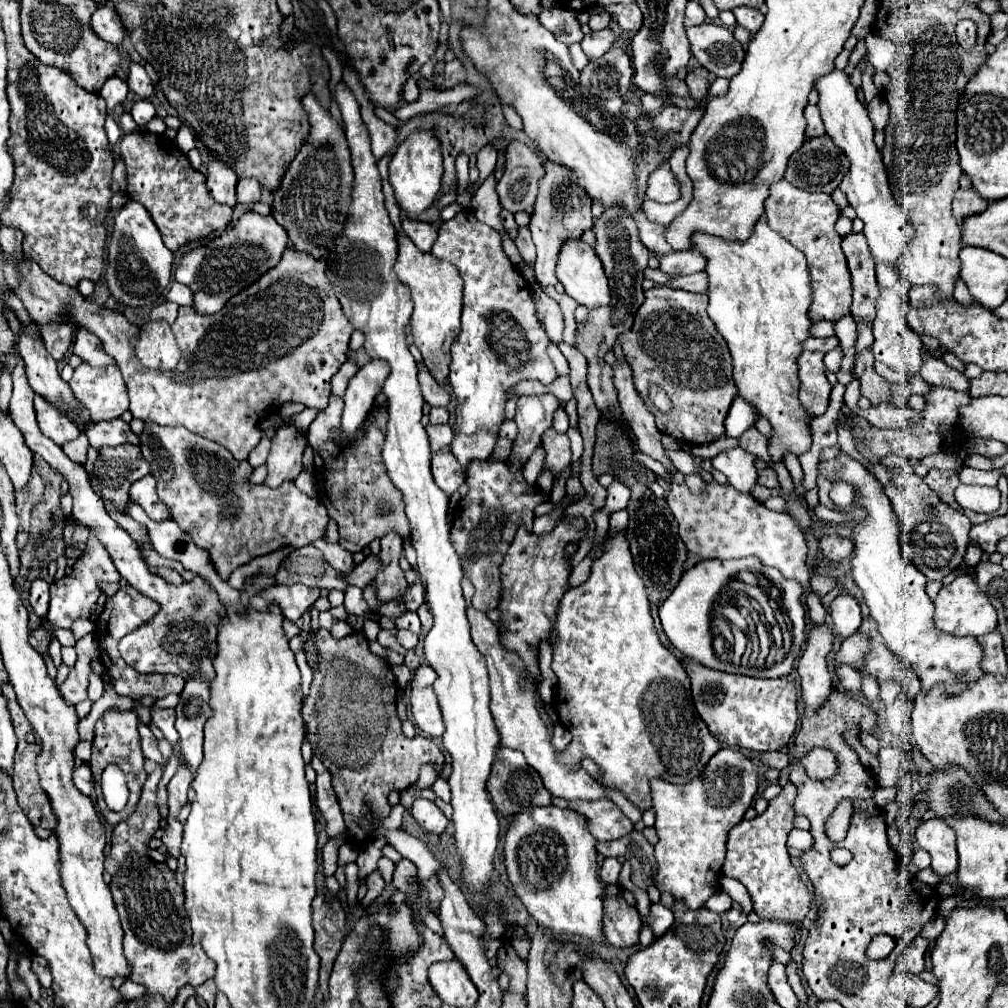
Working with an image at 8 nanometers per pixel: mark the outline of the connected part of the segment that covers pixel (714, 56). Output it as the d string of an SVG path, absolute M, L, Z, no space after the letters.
M713 23L689 27L687 39L691 43L691 53L707 71L725 79L739 73L745 53L727 27Z

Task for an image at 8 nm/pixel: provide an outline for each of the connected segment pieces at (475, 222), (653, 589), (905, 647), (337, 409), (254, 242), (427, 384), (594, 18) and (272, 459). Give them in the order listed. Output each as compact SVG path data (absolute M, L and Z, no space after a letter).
M463 209L451 221L443 221L439 227L437 241L433 243L431 253L437 259L449 261L459 269L463 279L463 315L461 315L461 333L451 345L451 375L449 385L457 399L455 409L455 429L461 435L475 435L477 431L487 431L493 437L499 437L499 427L505 421L505 401L507 393L523 379L537 379L545 385L553 383L559 373L547 355L549 337L535 313L535 301L531 297L529 283L517 267L513 267L503 251L501 233L481 223L473 209Z
M619 467L617 479L621 483L627 483L631 487L631 499L627 503L629 513L629 527L625 531L625 537L631 547L631 555L635 561L637 573L643 577L643 583L647 587L647 595L651 603L661 603L671 595L671 591L677 587L681 575L683 575L683 563L687 559L687 549L677 533L677 521L673 519L673 513L669 511L667 499L657 499L647 487L643 487L635 479L635 469L623 469Z
M839 453L835 459L829 461L819 461L819 475L825 477L827 481L835 483L847 483L855 489L857 493L857 501L855 507L863 509L867 513L867 517L857 517L851 519L851 541L853 541L853 557L851 557L851 575L853 581L861 587L865 603L869 607L871 617L877 621L879 625L879 633L885 639L885 645L897 653L899 657L907 659L919 673L921 677L921 685L923 689L933 687L935 683L943 681L949 687L959 687L959 681L973 681L979 679L983 675L979 661L981 661L981 647L977 643L977 639L973 637L953 637L949 633L943 633L935 627L933 623L933 603L925 593L925 585L927 579L921 571L917 571L917 567L909 565L903 561L903 555L899 551L899 527L897 527L897 517L893 515L893 507L889 505L889 499L885 497L885 493L881 491L881 485L877 483L877 479L853 457L849 457L847 453Z
M331 395L329 407L323 409L307 429L307 439L315 451L315 481L319 483L319 499L325 503L329 515L339 525L339 545L355 553L369 545L369 535L379 531L397 531L401 537L409 535L409 523L403 511L399 489L391 483L383 459L383 439L387 415L381 409L367 431L359 431L355 437L345 437L345 445L337 445L331 437L333 431L341 431L343 399Z
M247 211L221 237L209 241L209 245L187 251L181 257L173 277L193 291L193 311L199 315L213 315L221 311L221 307L225 307L233 295L239 295L265 271L273 269L281 261L287 243L289 239L285 229L279 223L273 223L273 217L263 217L259 213Z
M425 365L419 369L419 383L421 383L423 399L431 407L435 407L435 405L443 405L445 407L449 403L449 393L437 385L437 381L431 377L431 373L429 373L429 369Z
M591 13L591 19L589 19L589 27L591 31L599 31L599 29L605 29L611 21L611 15L597 15L597 13Z
M285 425L279 427L273 441L271 451L267 457L267 479L265 485L271 489L277 489L285 481L295 481L295 477L303 471L303 439L297 437L295 427Z

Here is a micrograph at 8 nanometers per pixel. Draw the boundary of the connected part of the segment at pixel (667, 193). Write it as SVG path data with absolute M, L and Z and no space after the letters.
M667 157L661 165L663 165L663 167L655 169L655 171L649 175L645 195L647 195L649 199L657 201L657 203L671 203L671 201L675 201L675 199L681 197L681 193L679 193L681 185L679 185L677 177L673 175L673 171L671 171L671 167L669 167L669 157Z

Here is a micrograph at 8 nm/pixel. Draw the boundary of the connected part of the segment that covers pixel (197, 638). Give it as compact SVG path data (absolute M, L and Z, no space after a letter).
M19 361L13 371L13 397L11 397L9 413L15 421L15 425L21 429L27 447L35 455L41 455L49 465L53 465L69 481L69 491L73 493L73 517L81 525L95 529L97 539L101 539L101 543L113 557L115 567L121 573L121 577L131 587L141 591L141 595L159 603L159 611L147 623L143 623L141 627L137 627L135 631L131 631L129 635L125 635L119 641L119 653L121 653L123 661L139 673L181 675L185 681L189 681L197 673L197 675L205 677L207 683L211 683L215 677L213 661L217 655L217 625L219 625L219 619L227 615L215 589L211 587L211 583L207 579L201 579L201 577L195 577L193 581L175 587L149 571L133 537L109 517L109 513L103 507L101 497L91 489L89 477L87 477L87 471L83 469L83 465L73 463L57 443L53 443L49 437L45 437L39 431L37 421L35 421L33 397L35 397L35 393L27 383L25 367Z

